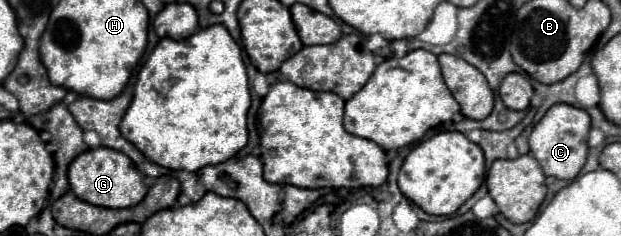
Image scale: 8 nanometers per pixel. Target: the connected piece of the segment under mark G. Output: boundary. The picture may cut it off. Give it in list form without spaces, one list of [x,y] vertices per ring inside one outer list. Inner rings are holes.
[[[108,147],[88,149],[80,153],[68,167],[68,181],[70,181],[72,193],[78,199],[98,207],[110,207],[110,209],[134,207],[144,199],[148,191],[146,185],[142,183],[142,173],[134,167],[134,163],[120,151],[114,151]]]

